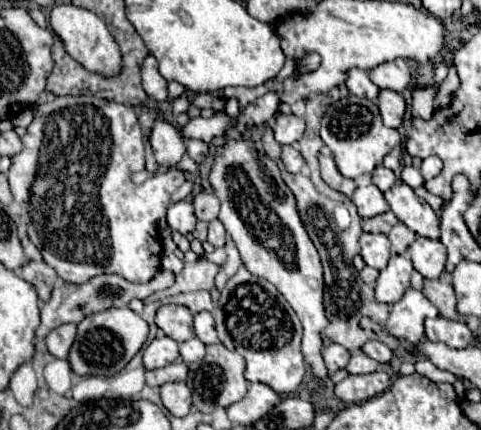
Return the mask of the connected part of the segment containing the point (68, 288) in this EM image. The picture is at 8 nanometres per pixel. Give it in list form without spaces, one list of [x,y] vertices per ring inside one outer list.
[[[160,271],[152,281],[148,283],[130,283],[126,281],[124,277],[120,275],[100,275],[100,277],[92,277],[90,281],[82,283],[82,285],[74,285],[74,283],[64,283],[64,281],[58,281],[54,291],[52,291],[52,297],[44,303],[40,315],[42,315],[42,323],[36,331],[36,337],[38,339],[44,339],[52,329],[64,325],[64,323],[74,323],[78,325],[84,317],[92,315],[92,313],[98,313],[98,311],[106,311],[110,307],[128,307],[128,303],[136,297],[136,299],[146,299],[148,295],[152,295],[154,291],[160,291],[160,289],[168,289],[170,285],[174,283],[174,275],[170,271]]]

